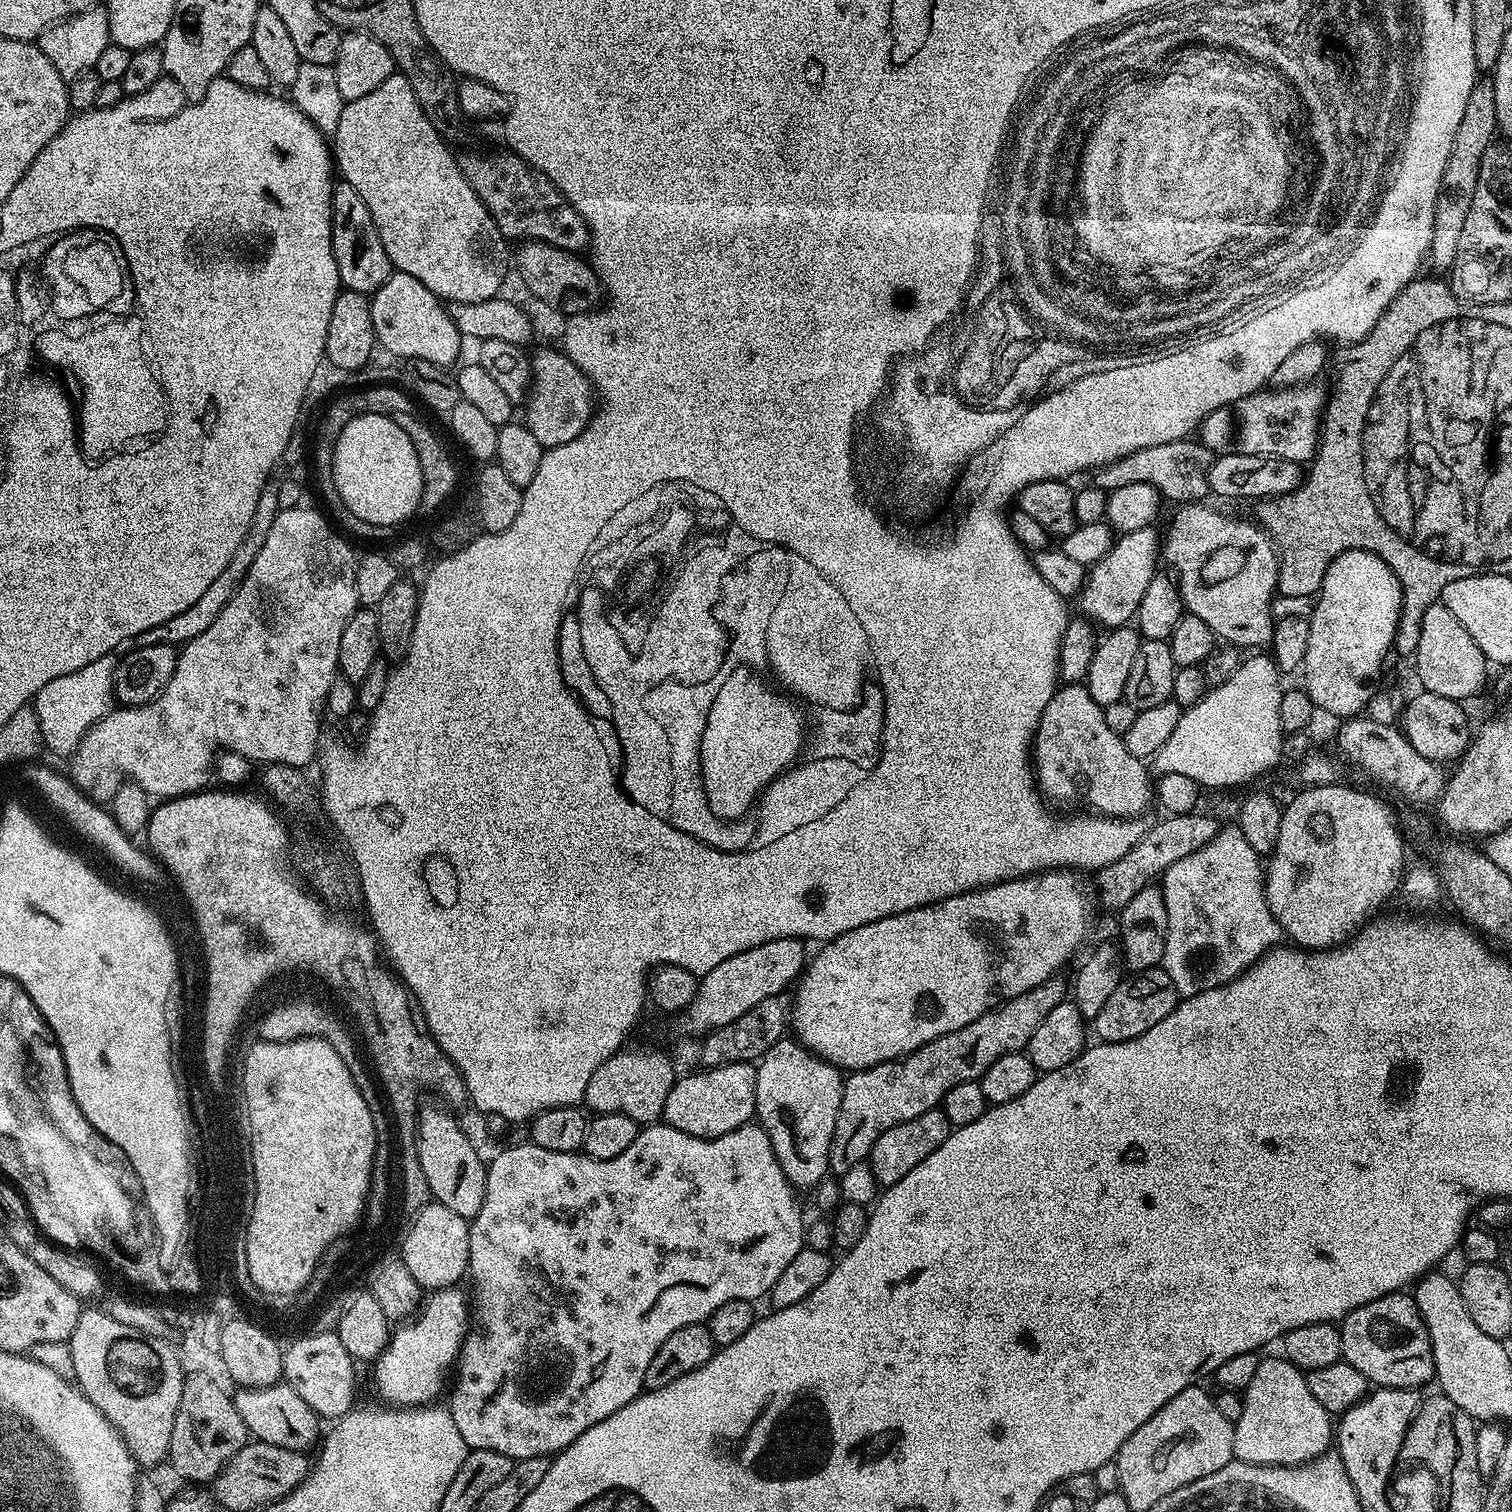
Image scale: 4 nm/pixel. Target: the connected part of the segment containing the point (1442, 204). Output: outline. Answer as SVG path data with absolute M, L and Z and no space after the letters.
M1477 79L1470 98L1466 101L1466 111L1462 114L1462 123L1458 134L1454 134L1454 146L1450 146L1450 158L1446 158L1446 170L1442 174L1438 202L1434 210L1434 234L1426 257L1427 263L1437 268L1437 273L1444 274L1451 269L1454 254L1458 254L1458 238L1462 235L1462 226L1466 222L1466 213L1470 211L1470 202L1474 202L1474 186L1478 186L1480 163L1484 151L1493 143L1497 135L1496 107L1494 106L1494 86L1491 79Z

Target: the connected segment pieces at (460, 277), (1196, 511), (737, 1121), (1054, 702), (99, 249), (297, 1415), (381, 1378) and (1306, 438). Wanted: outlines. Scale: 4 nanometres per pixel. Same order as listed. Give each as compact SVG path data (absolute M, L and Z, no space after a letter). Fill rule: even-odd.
M399 74L386 78L386 82L382 82L382 86L370 90L370 94L365 94L363 98L354 98L347 101L339 109L338 126L330 136L330 151L334 157L335 167L338 169L339 175L340 172L344 175L341 176L343 183L354 186L354 190L358 190L358 194L362 198L362 202L366 202L366 210L370 210L370 218L374 218L374 226L378 230L378 238L382 238L382 246L386 246L386 254L390 258L393 269L418 278L418 282L422 282L422 286L426 286L444 302L457 304L458 302L491 300L499 293L496 291L503 286L504 279L508 276L508 268L510 272L510 244L498 230L498 226L494 222L494 218L486 210L486 206L482 206L478 194L474 194L470 182L466 182L466 178L460 169L459 159L454 155L454 152L452 156L451 150L447 147L451 148L444 137L438 134L438 130L434 130L430 118L426 118L426 114L418 102L410 82L405 76Z
M1184 502L1179 505L1180 508L1172 516L1172 521L1168 524L1168 529L1163 529L1162 532L1162 560L1169 564L1171 575L1176 581L1177 589L1180 593L1181 605L1186 609L1187 615L1197 616L1202 618L1202 622L1206 622L1206 626L1211 630L1213 637L1217 641L1225 640L1225 645L1231 646L1236 650L1242 648L1252 648L1248 650L1260 650L1263 646L1271 645L1272 630L1274 627L1274 615L1272 613L1272 602L1277 595L1276 579L1278 578L1278 557L1276 549L1263 527L1259 523L1253 522L1251 519L1239 520L1236 516L1223 516L1216 508L1207 508L1207 503L1204 502Z
M727 1064L717 1068L704 1068L699 1071L692 1072L689 1076L681 1075L677 1079L676 1085L670 1090L670 1095L666 1097L663 1123L691 1136L697 1136L703 1140L713 1140L722 1134L730 1134L730 1130L738 1130L755 1117L756 1070L752 1064Z
M1083 683L1057 687L1050 702L1046 702L1046 710L1042 710L1031 753L1036 786L1041 797L1053 805L1065 804L1066 807L1072 808L1068 810L1087 810L1113 820L1126 820L1140 818L1147 810L1148 803L1153 803L1154 784L1151 779L1148 781L1148 772L1144 769L1145 761L1130 754L1124 745L1124 737L1114 734L1114 730L1106 726L1104 709L1098 702L1094 702L1094 698L1090 698Z
M81 224L80 227L72 226L70 234L68 230L56 229L58 242L56 246L50 246L50 254L54 254L54 260L60 260L62 268L60 274L56 274L62 282L74 282L70 284L72 296L68 298L72 302L58 302L58 310L66 316L78 316L90 308L96 306L112 306L116 308L116 314L124 322L130 314L126 310L132 308L130 302L130 290L126 276L131 276L131 265L127 259L127 251L123 248L123 241L114 237L114 230L104 228L103 224ZM82 294L90 294L90 300L82 300ZM124 312L124 314L122 314Z
M287 1382L272 1384L269 1388L240 1388L237 1393L234 1396L236 1409L238 1414L242 1414L242 1422L246 1422L249 1433L255 1439L303 1453L307 1453L308 1447L321 1439L322 1424L316 1412L310 1410L302 1398L298 1398L296 1391Z
M449 1286L429 1291L415 1315L401 1323L397 1332L395 1329L389 1335L372 1372L376 1392L384 1399L381 1401L392 1406L428 1406L439 1401L436 1399L444 1388L444 1379L448 1371L450 1376L458 1360L454 1349L463 1348L464 1339L470 1331L470 1296L462 1289L460 1286Z
M1309 382L1297 388L1268 391L1251 392L1232 404L1206 414L1198 429L1200 443L1209 452L1221 456L1254 454L1307 465L1316 455L1316 445L1320 443L1320 426L1326 403L1325 385L1323 388L1320 382Z

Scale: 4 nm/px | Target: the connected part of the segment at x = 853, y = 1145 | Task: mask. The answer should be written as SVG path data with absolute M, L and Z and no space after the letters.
M1060 978L1047 980L1042 986L1030 990L1013 1000L1003 1001L992 1011L982 1014L962 1030L942 1034L926 1046L914 1050L899 1060L888 1060L873 1068L851 1073L845 1079L842 1102L838 1106L838 1122L828 1155L828 1167L833 1173L843 1174L855 1164L869 1159L874 1142L890 1126L910 1122L918 1114L933 1111L943 1101L945 1094L954 1090L964 1080L979 1081L990 1066L1007 1052L1024 1052L1042 1018L1066 999L1066 984Z

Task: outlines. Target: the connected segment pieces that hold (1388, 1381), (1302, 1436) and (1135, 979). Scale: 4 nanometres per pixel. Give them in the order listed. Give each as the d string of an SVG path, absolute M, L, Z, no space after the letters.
M1403 1291L1391 1292L1374 1302L1366 1302L1358 1306L1358 1310L1348 1313L1339 1325L1342 1350L1340 1355L1343 1363L1354 1366L1358 1374L1368 1379L1369 1385L1382 1388L1410 1388L1423 1389L1427 1380L1431 1381L1436 1374L1432 1347L1426 1326L1420 1317L1420 1311L1416 1309L1416 1301L1411 1295Z
M1283 1358L1261 1359L1250 1386L1244 1389L1242 1418L1234 1425L1235 1459L1247 1464L1295 1468L1309 1460L1317 1460L1323 1452L1329 1451L1334 1440L1333 1417L1310 1394L1308 1377Z
M1157 966L1145 972L1129 975L1127 978L1121 979L1114 994L1110 994L1110 998L1106 998L1106 1006L1102 1006L1102 1010L1096 1016L1094 1027L1096 1027L1097 1034L1100 1035L1097 1037L1105 1044L1117 1044L1126 1042L1130 1038L1138 1038L1138 1034L1146 1034L1146 1030L1150 1030L1150 1026L1158 1026L1158 1022L1162 1022L1162 1018L1166 1018L1166 1014L1170 1014L1176 1009L1177 1003L1178 997L1174 990L1174 982L1170 982L1170 974L1166 974L1163 967Z

